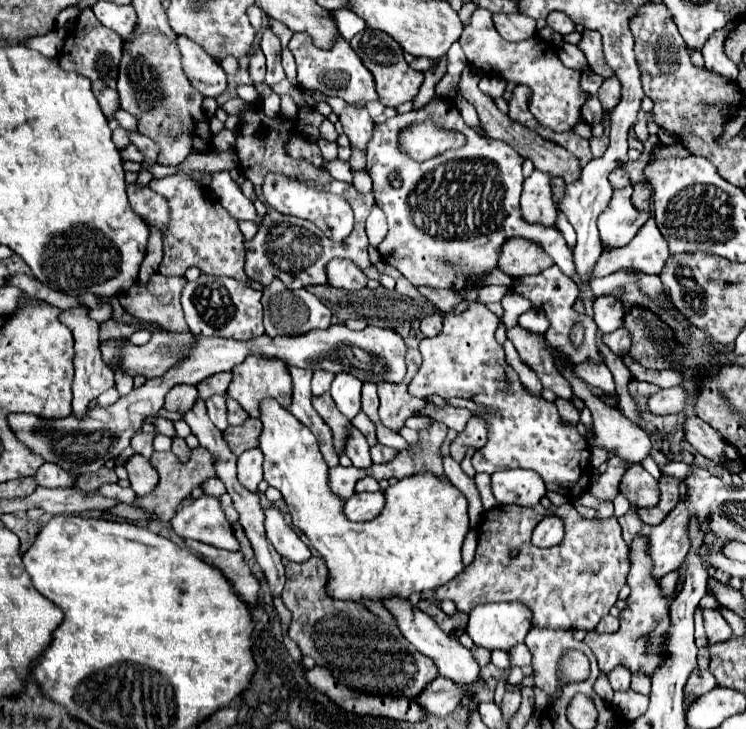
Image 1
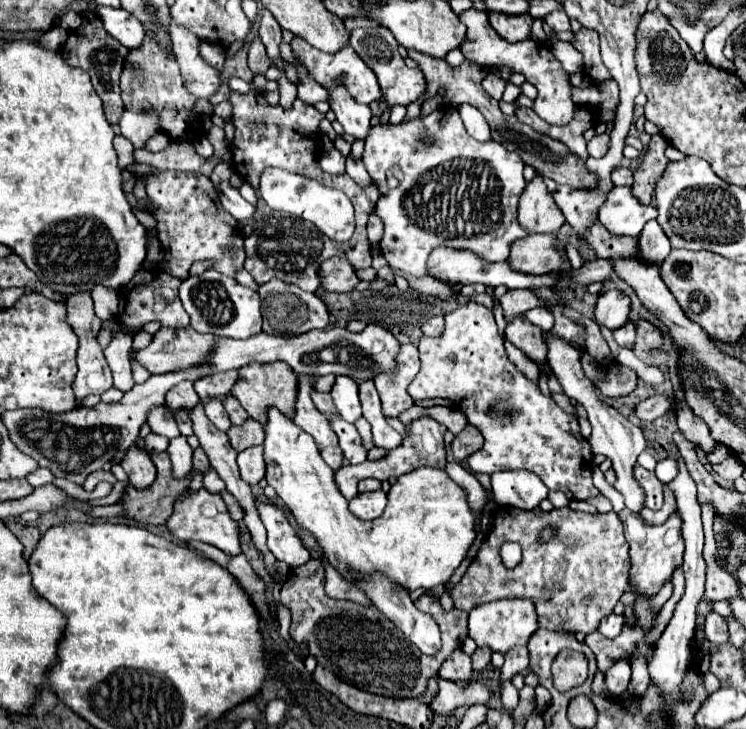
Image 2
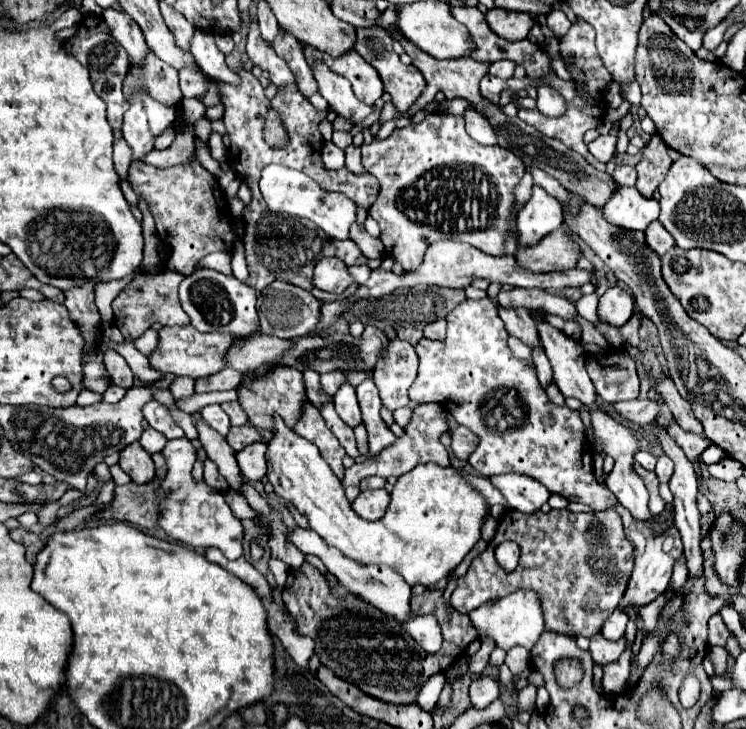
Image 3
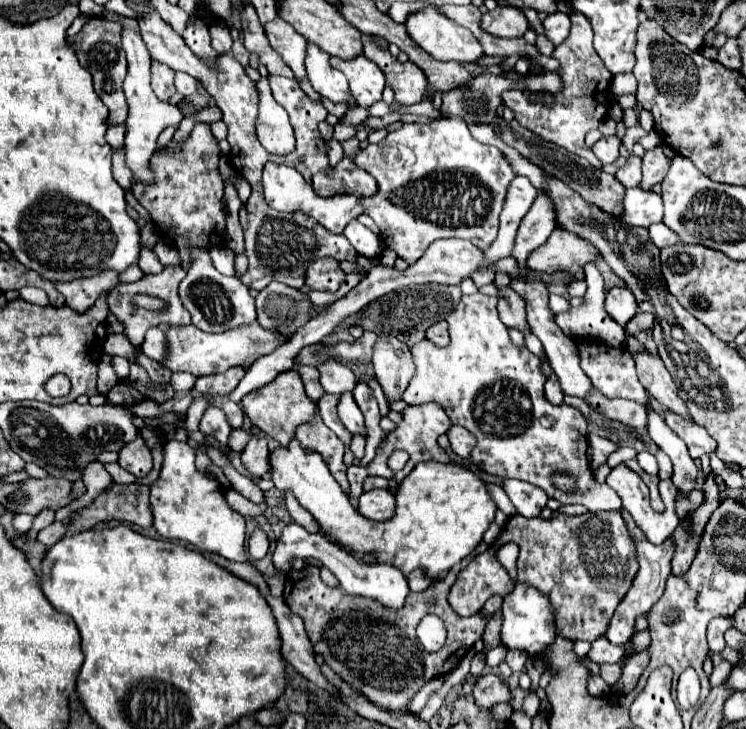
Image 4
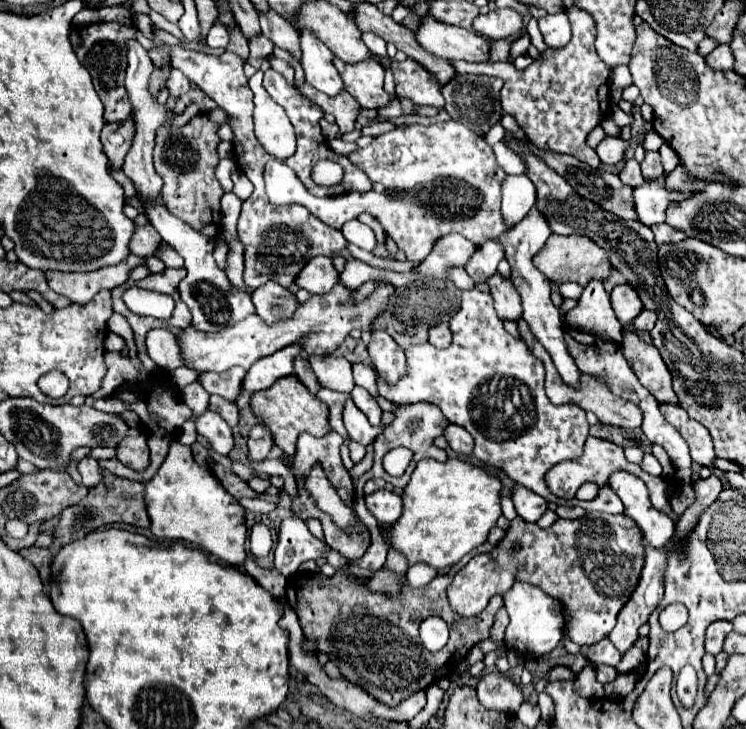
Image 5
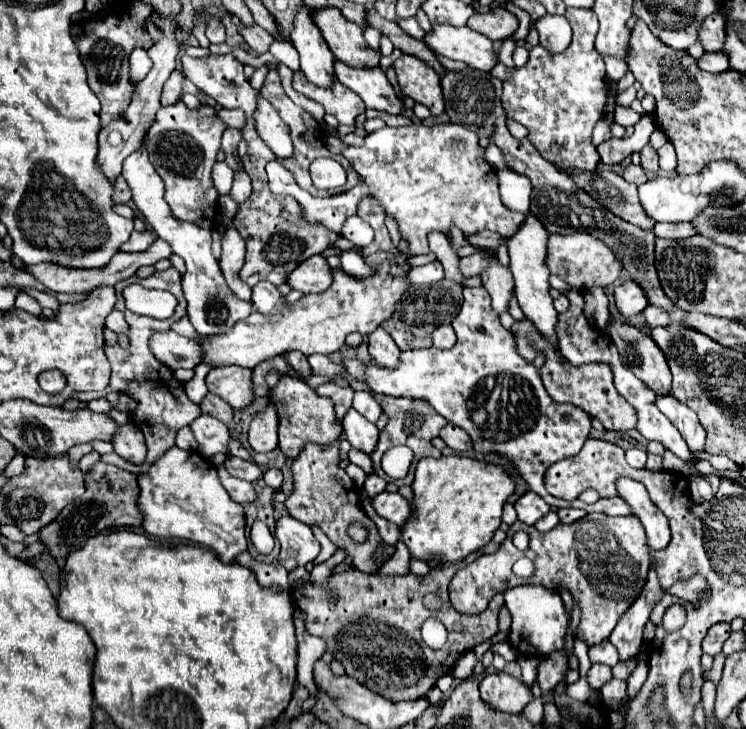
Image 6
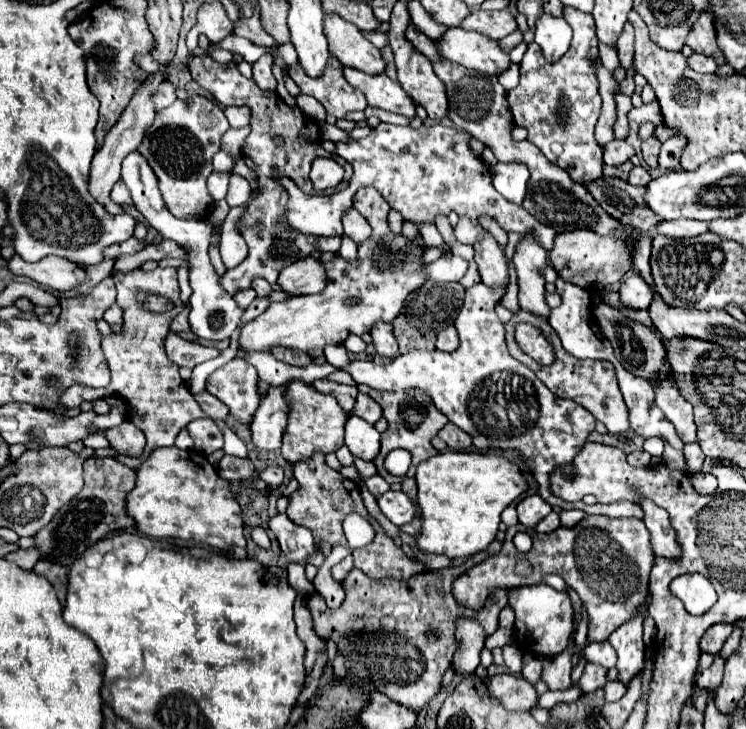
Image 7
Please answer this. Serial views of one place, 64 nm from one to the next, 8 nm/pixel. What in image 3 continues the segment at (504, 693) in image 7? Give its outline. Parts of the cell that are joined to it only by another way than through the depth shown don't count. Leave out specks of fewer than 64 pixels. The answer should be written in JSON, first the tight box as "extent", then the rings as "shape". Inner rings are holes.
{"extent":[470,676,500,708],"shape":[[[480,676],[478,680],[472,682],[470,700],[472,700],[474,708],[486,708],[488,704],[492,704],[498,698],[500,698],[500,688],[492,676]]]}

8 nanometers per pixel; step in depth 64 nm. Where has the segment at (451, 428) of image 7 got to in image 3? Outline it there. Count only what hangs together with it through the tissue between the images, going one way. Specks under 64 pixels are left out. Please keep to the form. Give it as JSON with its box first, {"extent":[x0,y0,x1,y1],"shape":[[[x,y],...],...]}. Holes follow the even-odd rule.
{"extent":[450,426,478,460],"shape":[[[458,426],[454,430],[450,430],[452,436],[452,450],[460,460],[468,460],[468,456],[472,454],[472,450],[478,446],[478,438],[474,436],[474,432],[470,432],[464,426]]]}

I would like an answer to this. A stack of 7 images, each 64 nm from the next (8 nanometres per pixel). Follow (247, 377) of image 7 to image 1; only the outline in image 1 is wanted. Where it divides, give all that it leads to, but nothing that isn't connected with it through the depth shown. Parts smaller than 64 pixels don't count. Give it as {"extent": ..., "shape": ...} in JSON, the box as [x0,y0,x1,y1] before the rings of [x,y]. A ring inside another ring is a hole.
{"extent":[196,372,232,400],"shape":[[[220,372],[220,374],[214,374],[206,380],[202,380],[200,384],[196,384],[196,390],[202,400],[208,400],[214,394],[226,394],[230,382],[232,382],[232,372]]]}

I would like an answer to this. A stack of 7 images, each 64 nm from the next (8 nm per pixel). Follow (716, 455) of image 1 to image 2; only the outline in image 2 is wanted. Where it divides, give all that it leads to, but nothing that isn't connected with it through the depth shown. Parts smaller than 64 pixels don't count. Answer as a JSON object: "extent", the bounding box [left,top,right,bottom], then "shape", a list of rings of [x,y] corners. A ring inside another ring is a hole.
{"extent":[674,400,716,452],"shape":[[[678,400],[674,402],[674,410],[676,410],[676,420],[678,420],[678,428],[686,434],[688,440],[696,442],[704,452],[710,452],[716,442],[712,440],[706,422],[702,422],[702,418],[698,418],[696,414],[692,414],[690,406],[680,404]]]}

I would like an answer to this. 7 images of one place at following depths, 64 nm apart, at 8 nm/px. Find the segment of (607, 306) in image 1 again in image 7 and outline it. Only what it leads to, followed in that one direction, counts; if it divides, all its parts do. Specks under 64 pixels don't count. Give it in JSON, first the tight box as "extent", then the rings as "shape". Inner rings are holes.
{"extent":[620,274,654,310],"shape":[[[634,274],[624,280],[624,284],[620,288],[620,300],[626,308],[644,308],[646,310],[654,300],[654,292],[644,282],[642,276]]]}

